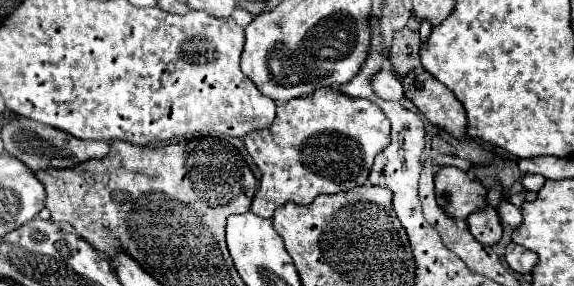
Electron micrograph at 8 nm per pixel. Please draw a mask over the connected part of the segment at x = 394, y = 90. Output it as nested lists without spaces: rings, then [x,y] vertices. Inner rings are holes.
[[[382,69],[380,73],[376,73],[372,77],[372,87],[376,91],[378,97],[400,103],[404,99],[404,87],[402,83],[396,79],[396,75],[392,73],[392,69]]]

